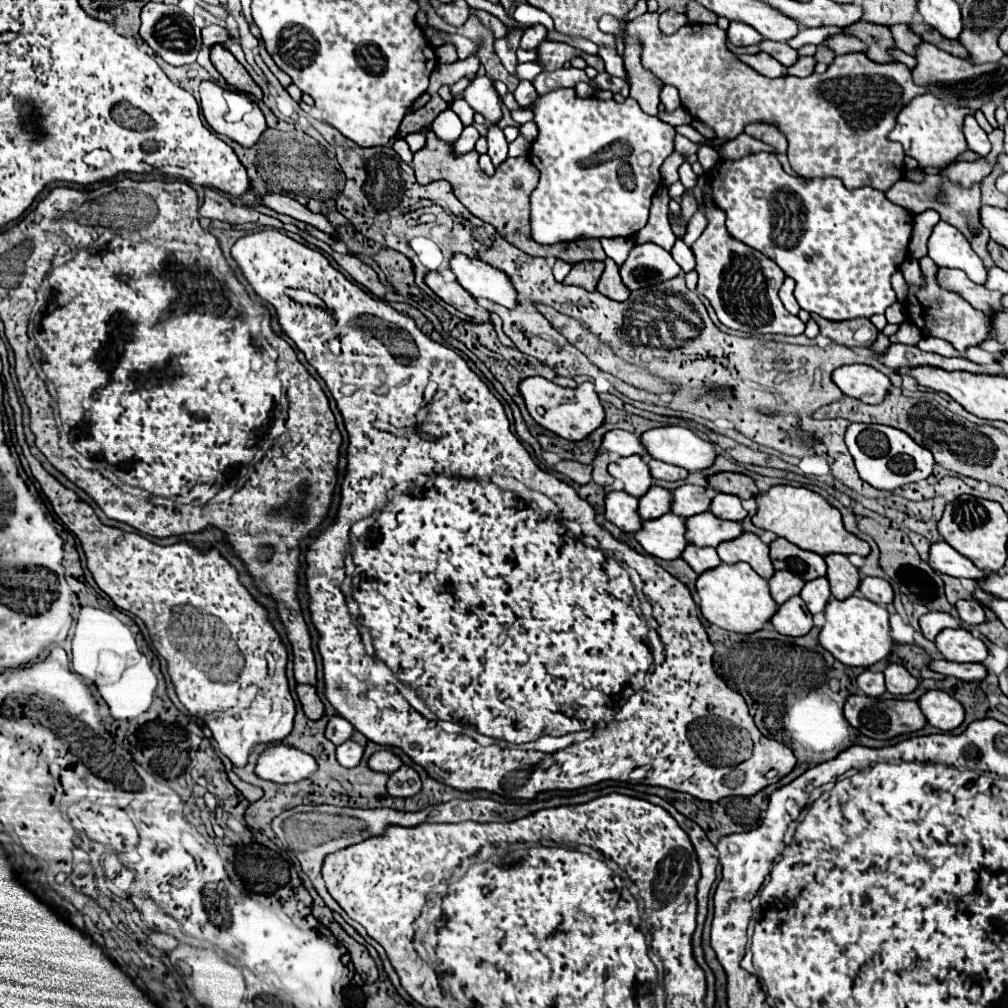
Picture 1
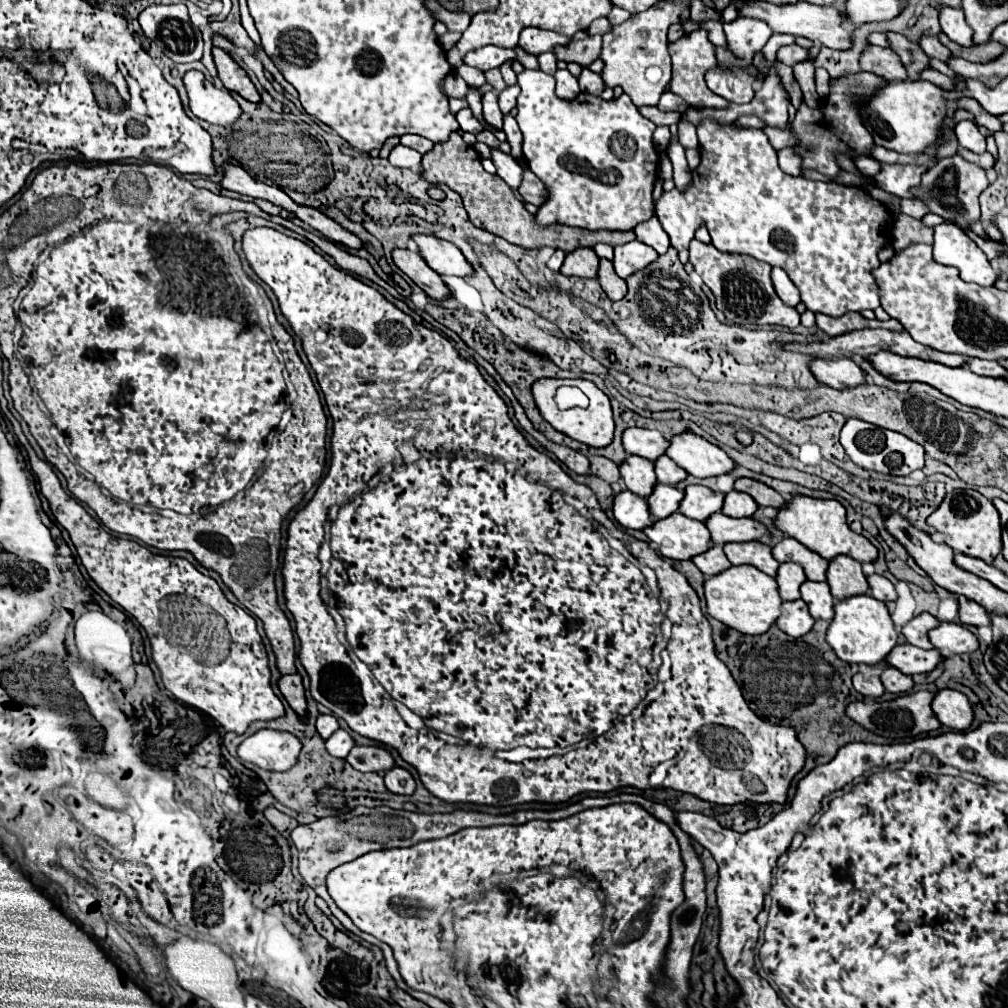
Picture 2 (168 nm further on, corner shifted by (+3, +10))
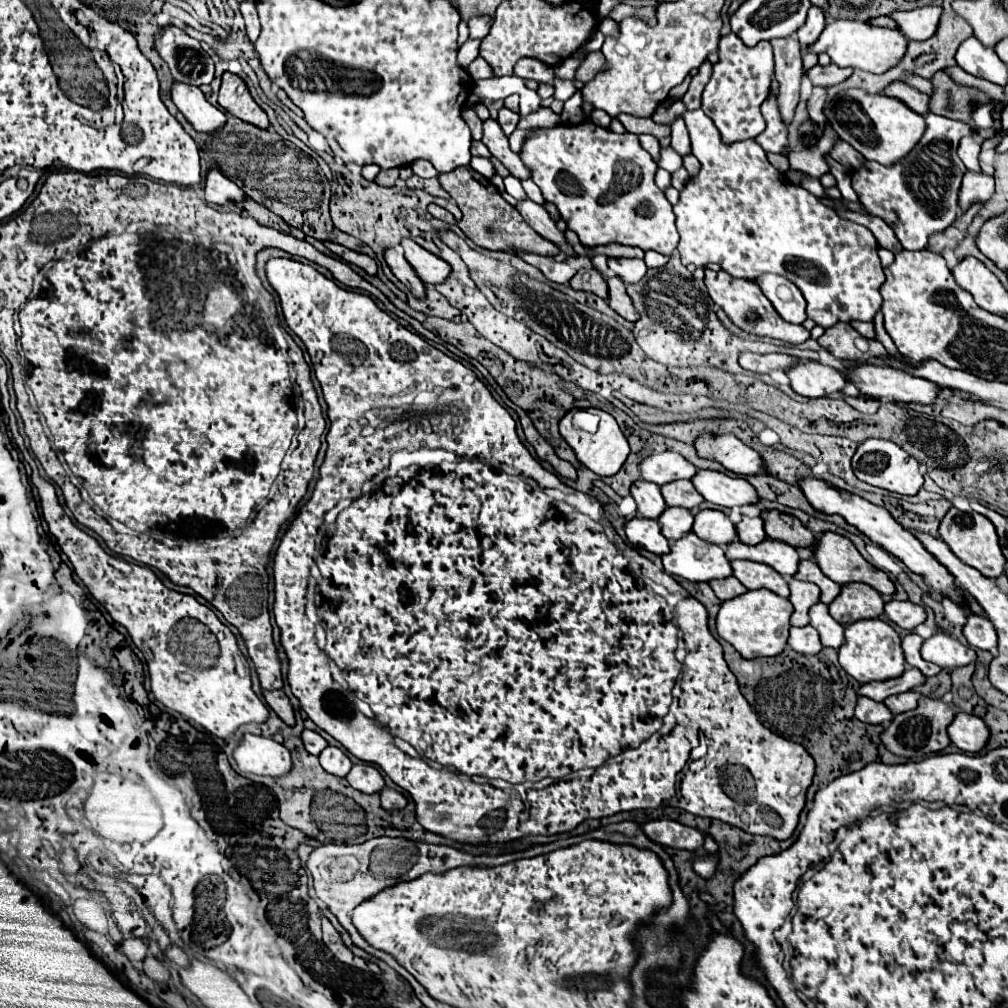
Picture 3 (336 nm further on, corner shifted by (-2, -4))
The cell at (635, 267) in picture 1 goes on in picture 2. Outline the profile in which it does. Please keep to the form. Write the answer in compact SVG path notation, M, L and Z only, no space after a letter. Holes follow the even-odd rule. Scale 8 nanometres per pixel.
M632 240L622 246L614 246L614 268L620 278L628 278L638 270L644 270L658 258L658 252L638 240Z

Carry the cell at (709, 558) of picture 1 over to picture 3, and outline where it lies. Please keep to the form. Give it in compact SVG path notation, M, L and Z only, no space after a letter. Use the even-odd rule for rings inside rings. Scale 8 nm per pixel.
M731 576L731 578L725 578L725 580L715 580L715 582L709 582L709 586L713 588L713 592L715 592L715 596L719 598L719 600L731 600L731 598L737 598L739 594L743 594L745 592L745 586L735 578L735 576Z

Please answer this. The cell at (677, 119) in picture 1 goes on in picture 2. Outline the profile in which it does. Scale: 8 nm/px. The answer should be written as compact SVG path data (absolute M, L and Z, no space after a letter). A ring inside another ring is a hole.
M642 106L640 112L642 112L646 118L650 118L656 126L672 126L672 124L680 122L680 118L682 118L680 112L662 112L662 110L658 110L656 106Z

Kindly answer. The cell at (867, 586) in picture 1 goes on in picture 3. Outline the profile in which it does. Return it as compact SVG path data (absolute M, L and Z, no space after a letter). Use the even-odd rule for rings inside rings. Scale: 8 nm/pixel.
M889 600L885 604L885 614L889 616L891 622L895 622L897 626L905 628L905 630L915 630L919 624L925 622L927 614L923 606L917 606L913 602L899 602L899 600Z

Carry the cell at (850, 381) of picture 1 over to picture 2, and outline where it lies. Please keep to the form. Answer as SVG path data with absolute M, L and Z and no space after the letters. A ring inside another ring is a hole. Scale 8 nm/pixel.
M816 358L810 364L810 370L814 376L832 386L832 388L854 388L864 382L864 370L850 358L838 358L838 360L826 360Z

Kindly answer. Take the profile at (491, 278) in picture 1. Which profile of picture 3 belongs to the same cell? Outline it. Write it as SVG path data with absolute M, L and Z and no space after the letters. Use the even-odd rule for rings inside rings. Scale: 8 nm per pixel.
M403 238L401 246L405 250L405 260L413 266L413 270L425 284L441 284L443 278L447 278L447 272L451 272L447 262L443 262L439 256L427 252L427 250L423 250L411 238Z

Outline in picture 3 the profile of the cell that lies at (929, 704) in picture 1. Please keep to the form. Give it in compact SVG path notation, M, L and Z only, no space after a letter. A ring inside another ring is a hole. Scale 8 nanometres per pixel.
M961 712L949 726L949 736L951 742L963 752L977 754L989 742L989 728L981 718Z

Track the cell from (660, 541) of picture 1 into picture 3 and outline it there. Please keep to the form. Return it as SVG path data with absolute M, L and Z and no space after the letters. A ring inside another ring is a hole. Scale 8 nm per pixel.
M693 532L671 542L671 552L661 558L669 574L691 582L711 582L733 574L725 550L697 538Z

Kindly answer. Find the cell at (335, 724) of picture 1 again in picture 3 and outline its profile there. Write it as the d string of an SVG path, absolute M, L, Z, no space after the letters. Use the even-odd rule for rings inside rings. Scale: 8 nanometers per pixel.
M303 730L303 732L301 732L301 740L303 740L305 750L307 750L309 754L315 754L315 756L327 746L325 738L321 738L321 736L319 736L317 732L313 732L313 730Z

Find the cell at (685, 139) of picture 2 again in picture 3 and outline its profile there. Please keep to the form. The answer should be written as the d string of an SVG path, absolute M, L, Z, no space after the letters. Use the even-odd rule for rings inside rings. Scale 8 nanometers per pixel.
M677 116L671 124L671 148L679 154L679 156L687 156L691 152L691 142L689 142L689 134L685 128L685 122L681 116Z

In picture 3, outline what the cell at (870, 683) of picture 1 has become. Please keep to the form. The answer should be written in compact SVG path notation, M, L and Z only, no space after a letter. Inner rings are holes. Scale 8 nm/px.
M859 698L855 706L855 718L865 724L885 724L893 720L893 714L891 710L887 710L885 704L875 704L867 698Z

